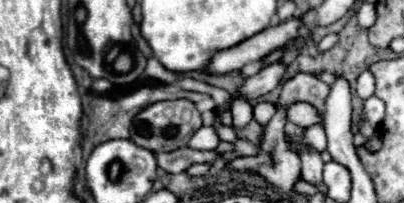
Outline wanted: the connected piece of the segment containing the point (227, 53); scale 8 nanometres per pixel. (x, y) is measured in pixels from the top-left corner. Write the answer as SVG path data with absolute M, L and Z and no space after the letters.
M291 18L285 24L277 24L271 26L263 32L259 32L257 36L251 36L247 40L243 40L241 44L221 50L217 52L209 64L205 66L205 72L209 74L229 74L229 72L239 72L245 64L257 62L261 58L265 58L269 52L283 48L301 28L301 20L299 18Z

